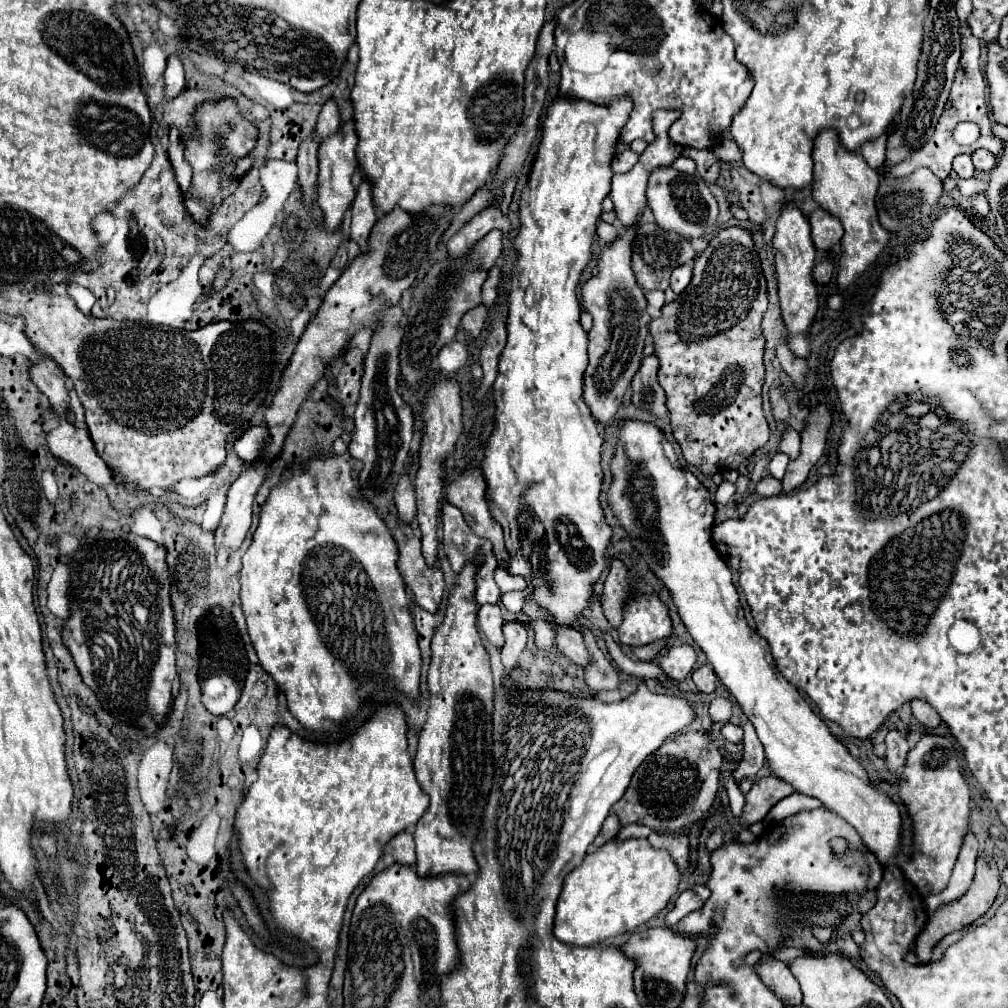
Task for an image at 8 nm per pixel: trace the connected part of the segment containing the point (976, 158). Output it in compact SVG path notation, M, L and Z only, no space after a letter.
M983 148L975 150L973 152L973 164L975 164L975 170L981 170L981 172L989 172L993 166L995 166L995 156Z

